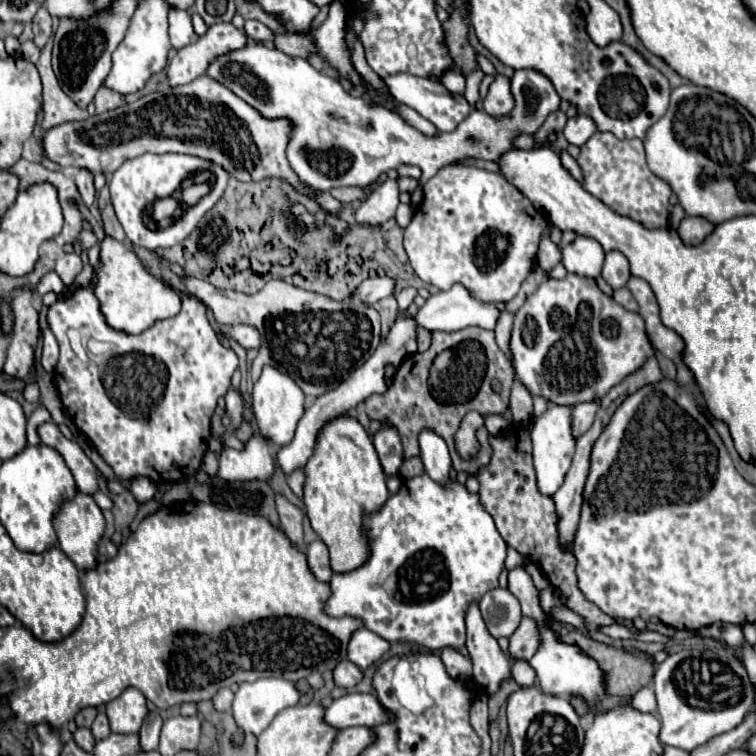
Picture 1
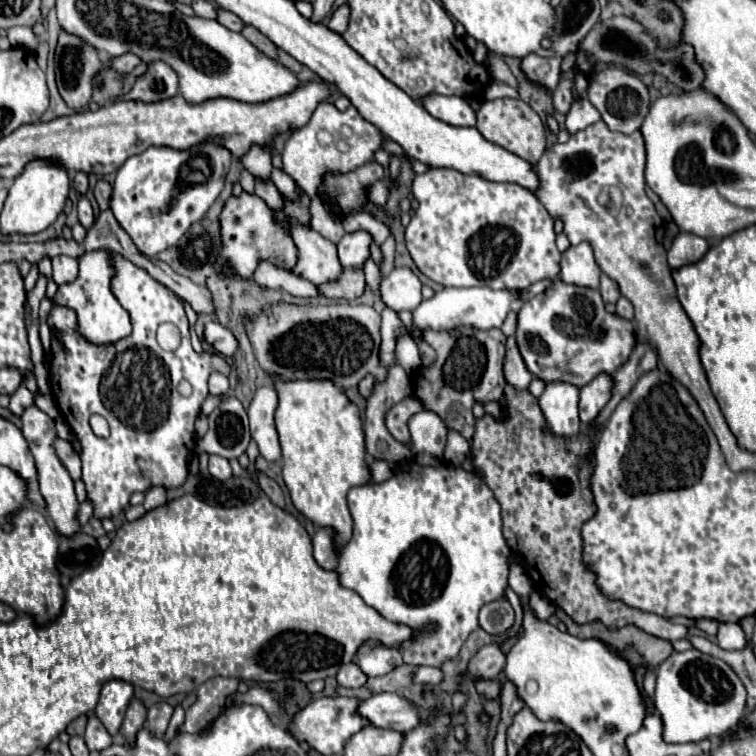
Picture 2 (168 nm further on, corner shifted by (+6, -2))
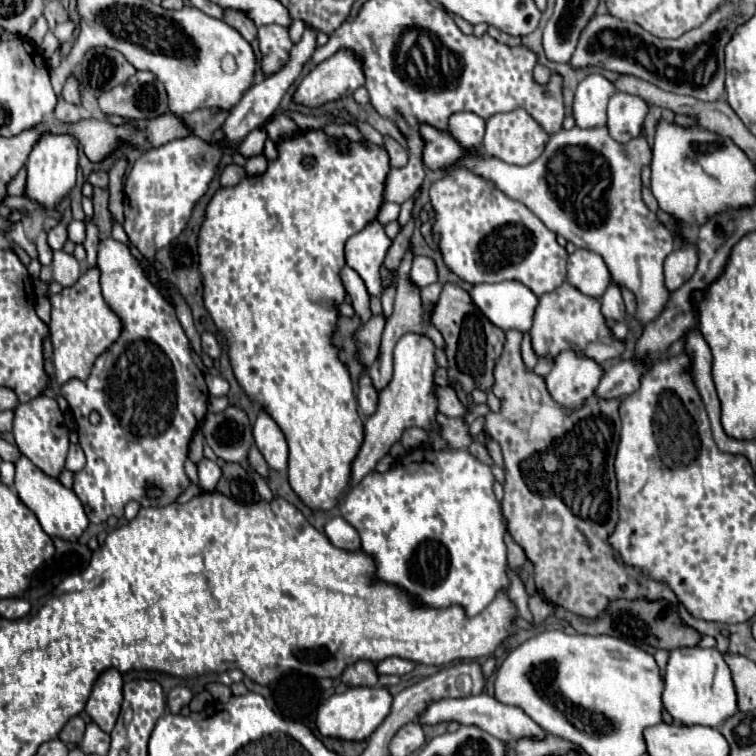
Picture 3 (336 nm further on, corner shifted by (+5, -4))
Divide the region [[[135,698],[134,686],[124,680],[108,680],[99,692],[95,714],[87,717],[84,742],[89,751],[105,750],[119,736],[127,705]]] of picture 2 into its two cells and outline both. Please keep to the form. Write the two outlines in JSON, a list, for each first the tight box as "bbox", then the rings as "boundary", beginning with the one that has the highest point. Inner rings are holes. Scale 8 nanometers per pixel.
[{"bbox":[95,680,135,739],"boundary":[[[108,680],[100,689],[95,716],[114,739],[119,736],[127,705],[132,698],[135,698],[134,686],[124,680]]]},{"bbox":[84,714,115,751],"boundary":[[[95,714],[87,717],[87,724],[84,733],[84,742],[86,742],[86,747],[89,751],[105,750],[112,746],[115,739],[109,734],[102,725],[100,719],[98,719]]]}]

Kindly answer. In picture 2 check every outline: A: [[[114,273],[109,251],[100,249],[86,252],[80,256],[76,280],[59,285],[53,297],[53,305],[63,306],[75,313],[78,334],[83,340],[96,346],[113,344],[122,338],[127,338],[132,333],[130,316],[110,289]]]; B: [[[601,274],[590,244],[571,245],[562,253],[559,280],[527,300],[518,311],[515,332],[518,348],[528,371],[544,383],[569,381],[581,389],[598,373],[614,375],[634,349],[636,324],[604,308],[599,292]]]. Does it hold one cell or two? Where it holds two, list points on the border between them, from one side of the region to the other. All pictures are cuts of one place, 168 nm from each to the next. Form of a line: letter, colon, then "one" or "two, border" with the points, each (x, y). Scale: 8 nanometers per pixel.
A: one
B: two, border (559, 279), (561, 278), (575, 285), (598, 289)

